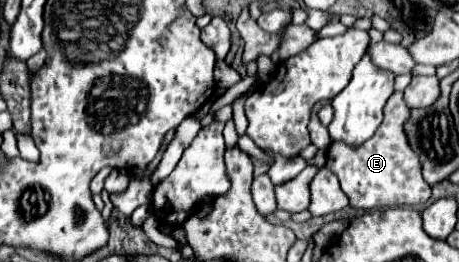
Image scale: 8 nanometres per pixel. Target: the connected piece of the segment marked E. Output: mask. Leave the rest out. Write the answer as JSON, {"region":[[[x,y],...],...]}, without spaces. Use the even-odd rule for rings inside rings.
{"region":[[[395,91],[385,105],[385,119],[377,133],[359,147],[347,147],[347,143],[331,143],[327,149],[325,167],[331,169],[339,181],[343,193],[349,197],[349,205],[355,209],[417,205],[431,197],[431,187],[421,175],[421,163],[415,151],[411,151],[405,121],[411,117],[403,93]]]}

